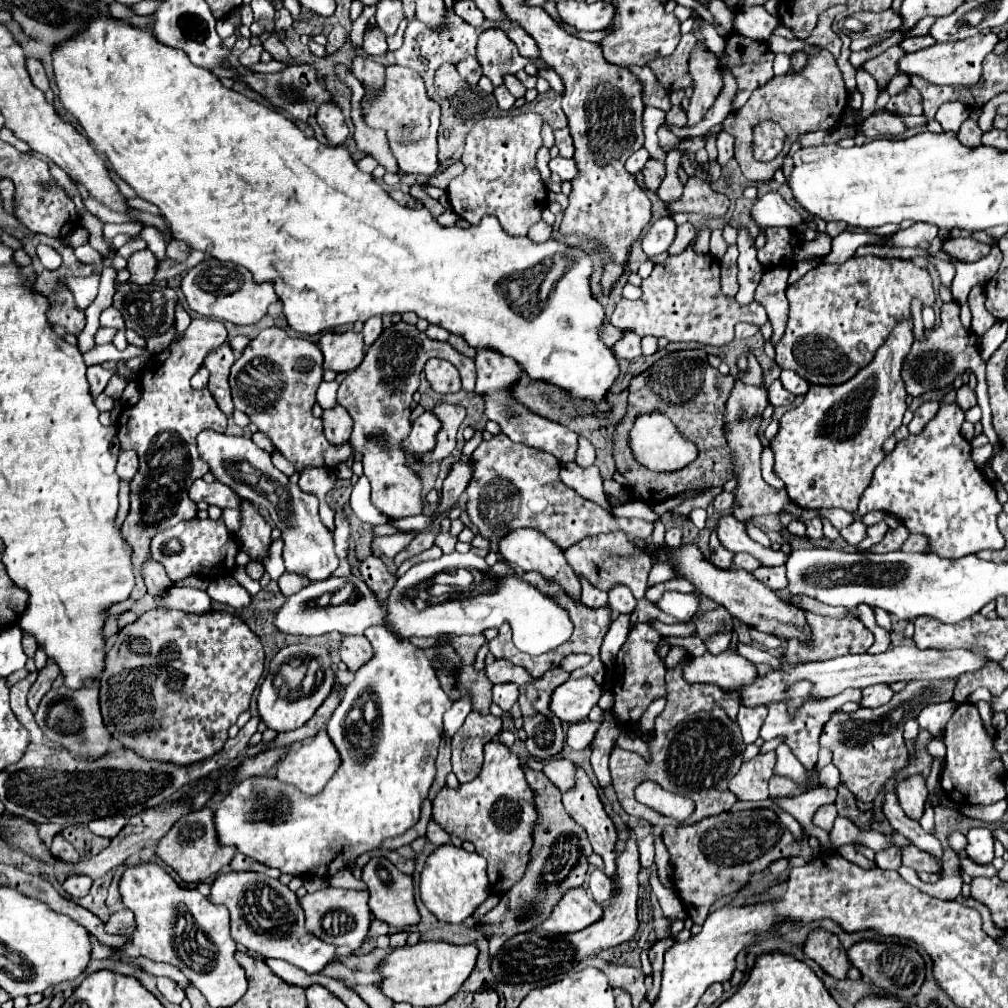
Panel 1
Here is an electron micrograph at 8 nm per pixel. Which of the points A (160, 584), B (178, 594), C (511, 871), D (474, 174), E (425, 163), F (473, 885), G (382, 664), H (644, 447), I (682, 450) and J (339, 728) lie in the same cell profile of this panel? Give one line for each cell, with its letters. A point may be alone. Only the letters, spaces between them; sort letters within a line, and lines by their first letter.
A
B
C
D
E
F
G J
H I

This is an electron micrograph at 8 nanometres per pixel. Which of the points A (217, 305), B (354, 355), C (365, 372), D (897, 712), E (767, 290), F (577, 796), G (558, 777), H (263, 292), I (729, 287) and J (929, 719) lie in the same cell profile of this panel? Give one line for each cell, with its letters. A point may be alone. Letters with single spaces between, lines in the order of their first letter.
A H
B
C
D
E
F
G
I
J

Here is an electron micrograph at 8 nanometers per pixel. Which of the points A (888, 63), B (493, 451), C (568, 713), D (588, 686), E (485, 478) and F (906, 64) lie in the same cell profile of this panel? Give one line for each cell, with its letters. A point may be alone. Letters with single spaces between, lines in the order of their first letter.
A
B E
C D
F

